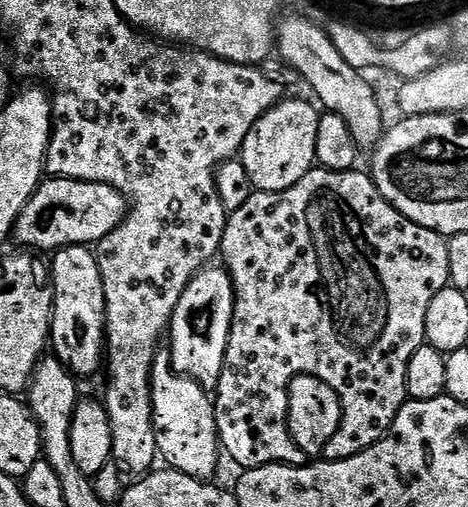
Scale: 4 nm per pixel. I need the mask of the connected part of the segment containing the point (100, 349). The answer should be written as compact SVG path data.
M86 245L63 248L53 258L55 261L52 260L50 266L55 307L51 311L49 345L54 356L72 375L79 379L91 377L105 365L107 304L99 262L96 254Z

